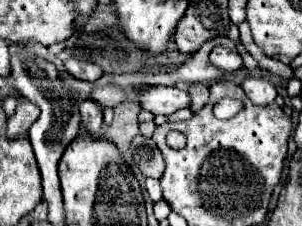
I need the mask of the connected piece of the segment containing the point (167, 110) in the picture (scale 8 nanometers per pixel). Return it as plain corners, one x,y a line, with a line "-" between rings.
155,86
149,90
141,90
137,98
143,104
143,110
149,110
153,114
165,114
165,116
191,106
191,96
185,90
179,90
175,86
171,88

